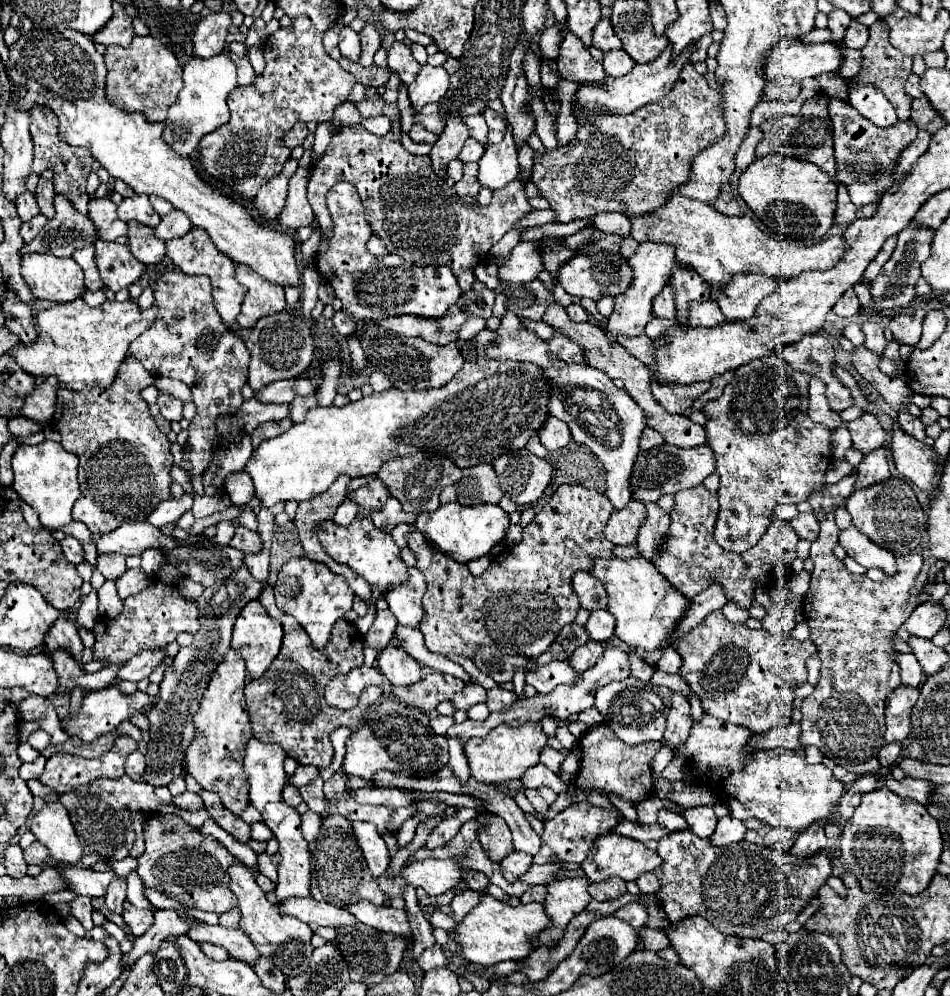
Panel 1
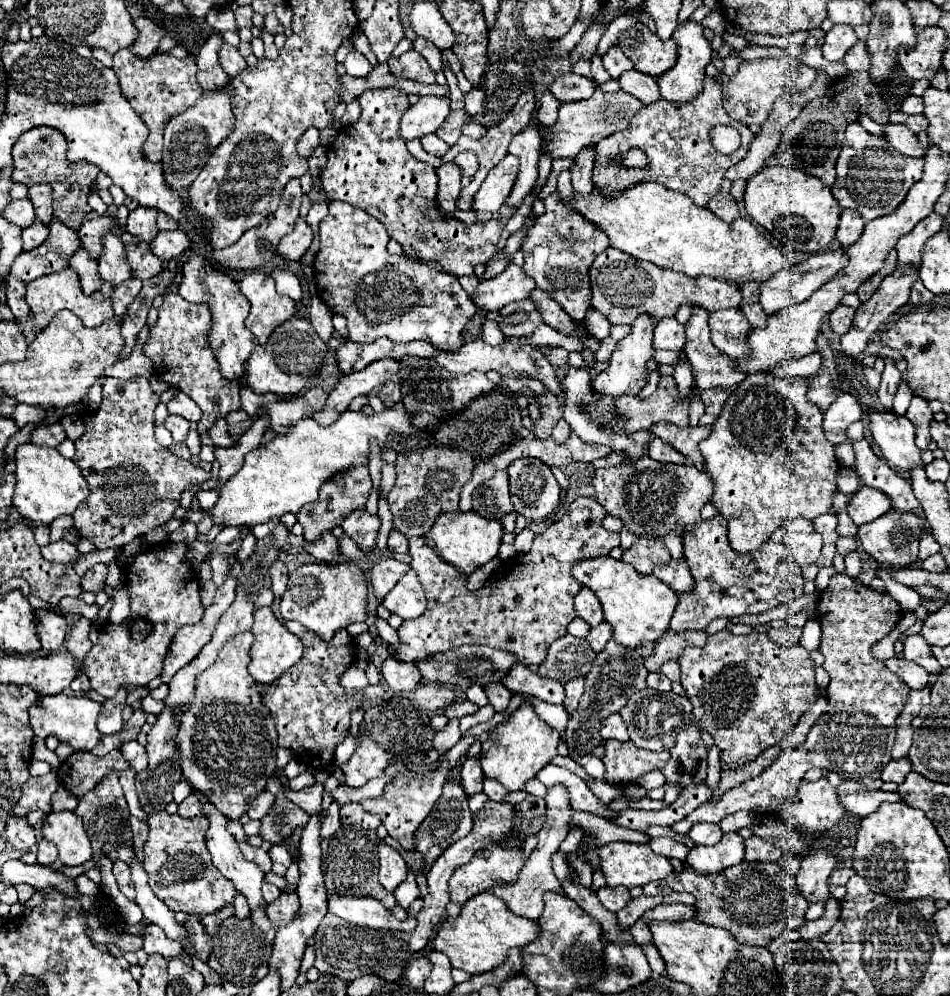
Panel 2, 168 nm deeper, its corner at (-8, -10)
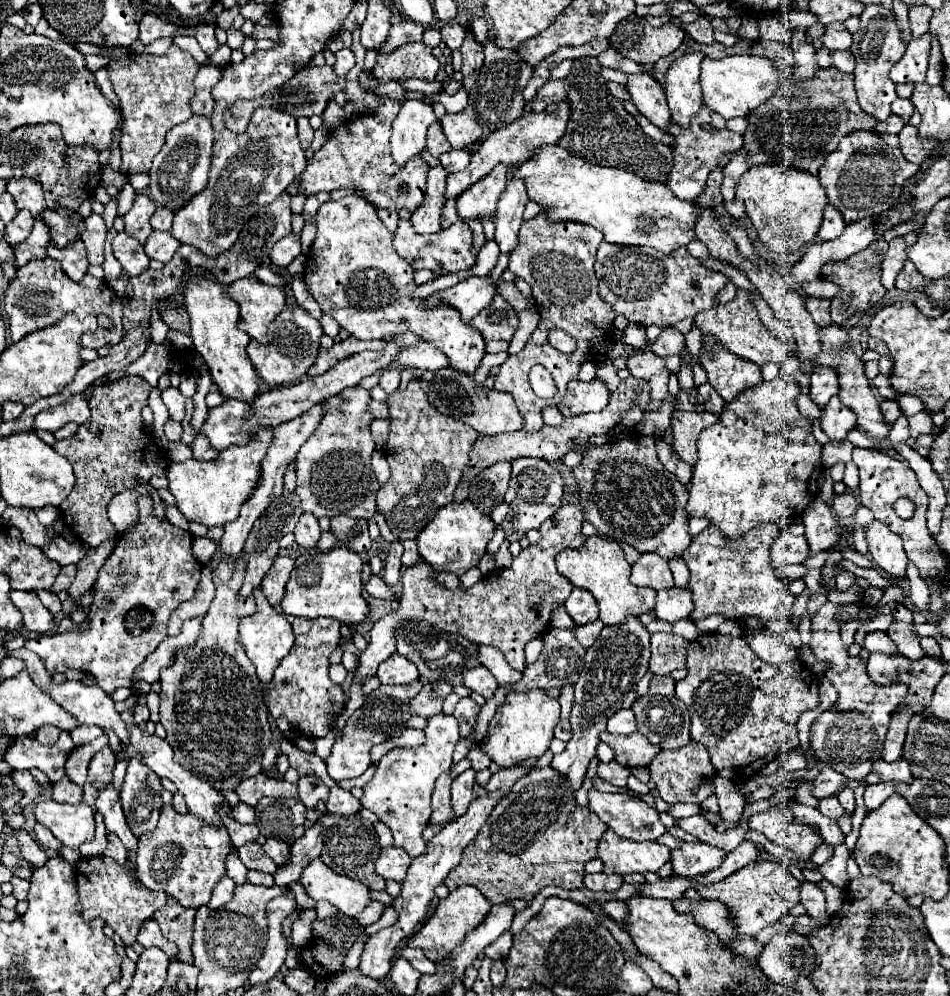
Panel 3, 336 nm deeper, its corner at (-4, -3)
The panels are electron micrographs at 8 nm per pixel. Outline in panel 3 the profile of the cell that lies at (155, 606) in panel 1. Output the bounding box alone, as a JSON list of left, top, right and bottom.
[26,495,202,693]

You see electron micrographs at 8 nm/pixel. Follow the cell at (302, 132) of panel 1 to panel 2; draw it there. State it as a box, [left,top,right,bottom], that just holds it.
[296,128,320,158]

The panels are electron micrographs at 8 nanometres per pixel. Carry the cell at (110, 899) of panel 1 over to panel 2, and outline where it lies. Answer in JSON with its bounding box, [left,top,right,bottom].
[112,862,134,900]

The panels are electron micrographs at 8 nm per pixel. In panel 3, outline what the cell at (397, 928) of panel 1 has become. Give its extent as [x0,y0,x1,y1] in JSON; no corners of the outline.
[300,857,368,917]

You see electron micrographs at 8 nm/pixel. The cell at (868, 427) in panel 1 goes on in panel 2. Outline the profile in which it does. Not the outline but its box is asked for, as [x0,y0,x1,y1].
[852,438,922,514]

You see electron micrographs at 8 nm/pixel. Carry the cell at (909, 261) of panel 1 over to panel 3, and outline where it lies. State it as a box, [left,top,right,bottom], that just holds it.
[810,367,838,409]

